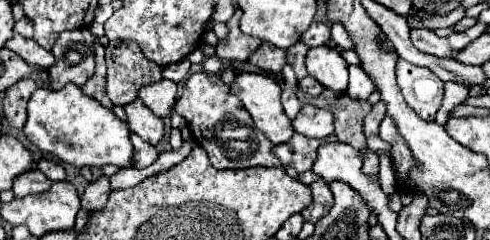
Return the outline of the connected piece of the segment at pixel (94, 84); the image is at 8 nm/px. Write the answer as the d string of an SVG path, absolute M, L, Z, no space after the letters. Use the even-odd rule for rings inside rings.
M99 44L97 46L97 68L95 68L95 76L89 78L89 82L85 82L81 86L81 90L87 94L87 96L93 96L97 98L103 106L111 108L113 110L113 102L109 102L107 94L105 94L105 54L103 54L103 46Z

